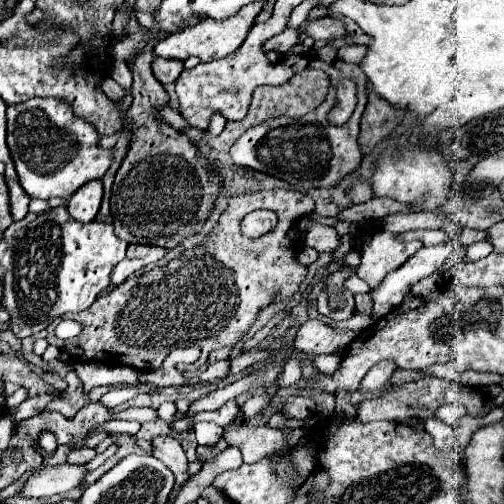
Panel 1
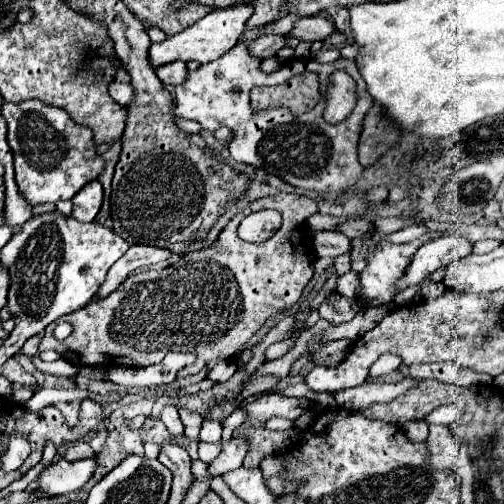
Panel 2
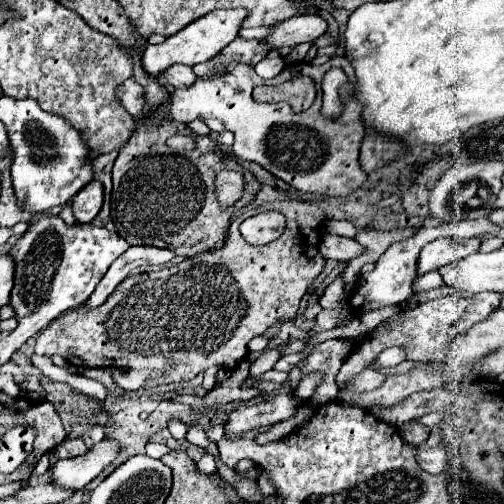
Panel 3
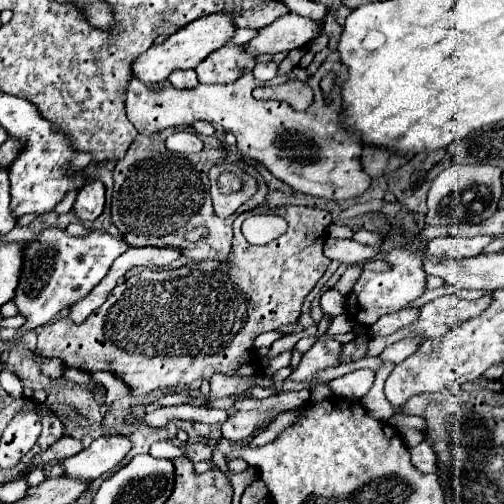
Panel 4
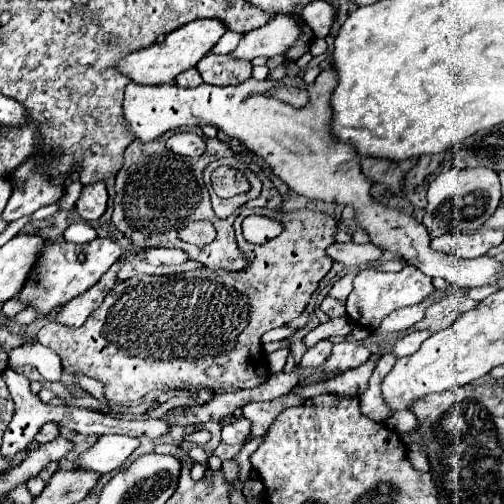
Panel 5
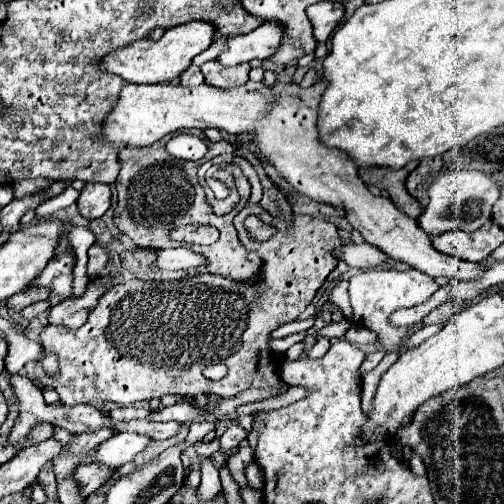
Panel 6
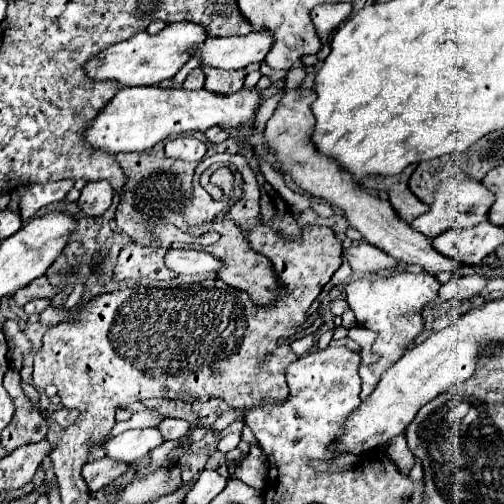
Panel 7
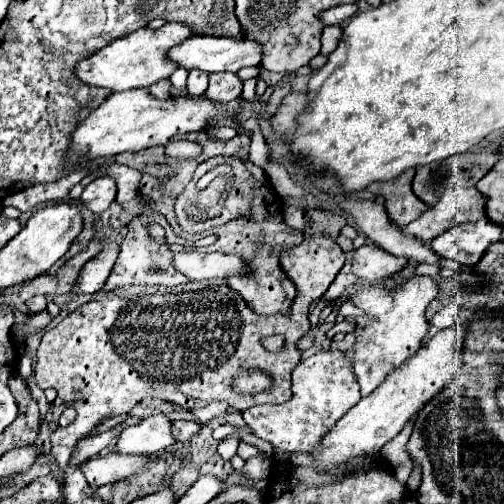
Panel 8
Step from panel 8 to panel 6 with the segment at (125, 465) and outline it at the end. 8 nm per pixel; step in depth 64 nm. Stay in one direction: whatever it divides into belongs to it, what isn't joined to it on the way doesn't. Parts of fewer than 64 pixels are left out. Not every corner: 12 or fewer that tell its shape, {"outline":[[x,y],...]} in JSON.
{"outline":[[80,464],[74,470],[80,496],[98,490],[114,470],[100,464]]}

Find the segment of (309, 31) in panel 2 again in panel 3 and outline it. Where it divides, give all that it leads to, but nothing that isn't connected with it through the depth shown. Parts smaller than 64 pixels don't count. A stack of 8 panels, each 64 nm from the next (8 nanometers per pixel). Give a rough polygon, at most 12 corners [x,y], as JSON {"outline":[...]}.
{"outline":[[318,14],[292,16],[266,38],[270,48],[314,42],[328,24]]}

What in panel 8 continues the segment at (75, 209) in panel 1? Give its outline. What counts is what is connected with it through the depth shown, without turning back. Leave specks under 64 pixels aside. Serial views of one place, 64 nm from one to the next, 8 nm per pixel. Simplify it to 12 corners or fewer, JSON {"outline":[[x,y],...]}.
{"outline":[[94,178],[82,192],[80,204],[90,212],[108,210],[116,198],[112,178]]}

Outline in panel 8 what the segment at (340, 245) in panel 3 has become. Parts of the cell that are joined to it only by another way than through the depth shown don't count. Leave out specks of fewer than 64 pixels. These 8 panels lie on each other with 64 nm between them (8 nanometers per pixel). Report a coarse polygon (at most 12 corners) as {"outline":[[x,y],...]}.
{"outline":[[364,244],[352,254],[358,278],[382,282],[406,266],[376,244]]}

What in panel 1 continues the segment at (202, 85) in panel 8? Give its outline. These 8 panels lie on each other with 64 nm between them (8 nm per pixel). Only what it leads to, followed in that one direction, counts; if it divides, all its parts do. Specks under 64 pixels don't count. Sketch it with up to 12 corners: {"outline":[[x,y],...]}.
{"outline":[[154,56],[152,72],[162,84],[176,82],[182,60]]}

